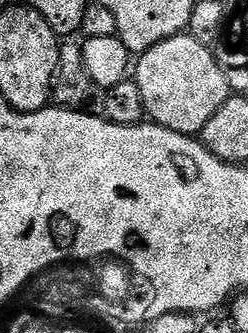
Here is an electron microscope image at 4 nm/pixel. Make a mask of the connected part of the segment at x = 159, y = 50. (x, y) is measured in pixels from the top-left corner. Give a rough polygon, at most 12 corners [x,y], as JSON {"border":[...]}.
{"border":[[189,34],[142,53],[146,119],[198,137],[232,95]]}

